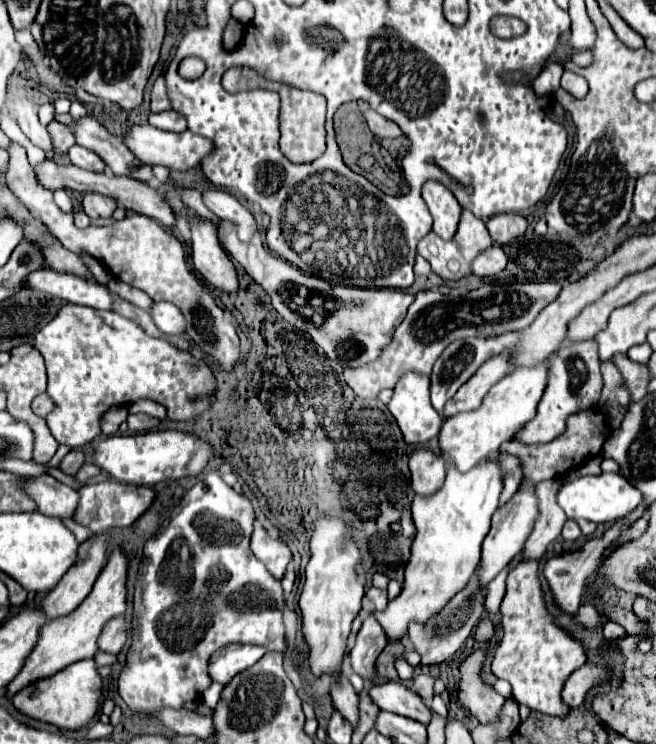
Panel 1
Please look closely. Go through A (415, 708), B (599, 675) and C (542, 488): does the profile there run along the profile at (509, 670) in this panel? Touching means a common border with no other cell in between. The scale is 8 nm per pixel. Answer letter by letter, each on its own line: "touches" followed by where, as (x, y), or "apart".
A: apart
B: touches (563, 685)
C: touches (527, 561)

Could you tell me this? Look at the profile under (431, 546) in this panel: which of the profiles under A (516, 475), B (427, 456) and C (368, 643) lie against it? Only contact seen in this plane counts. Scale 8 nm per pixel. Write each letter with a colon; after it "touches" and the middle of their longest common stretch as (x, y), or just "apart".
A: touches (502, 478)
B: touches (438, 488)
C: touches (383, 628)

